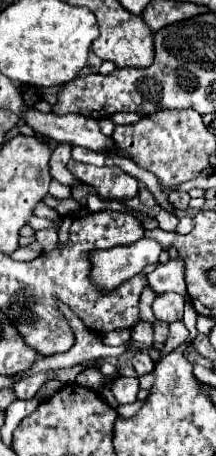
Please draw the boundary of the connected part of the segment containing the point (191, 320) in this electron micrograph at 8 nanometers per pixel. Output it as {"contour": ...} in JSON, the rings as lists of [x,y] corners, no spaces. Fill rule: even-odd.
{"contour":[[[185,303],[185,315],[183,315],[183,323],[187,325],[187,329],[189,329],[189,339],[187,341],[191,341],[193,337],[197,337],[197,329],[195,329],[195,325],[197,325],[197,311],[193,309],[193,305],[191,303]]]}

